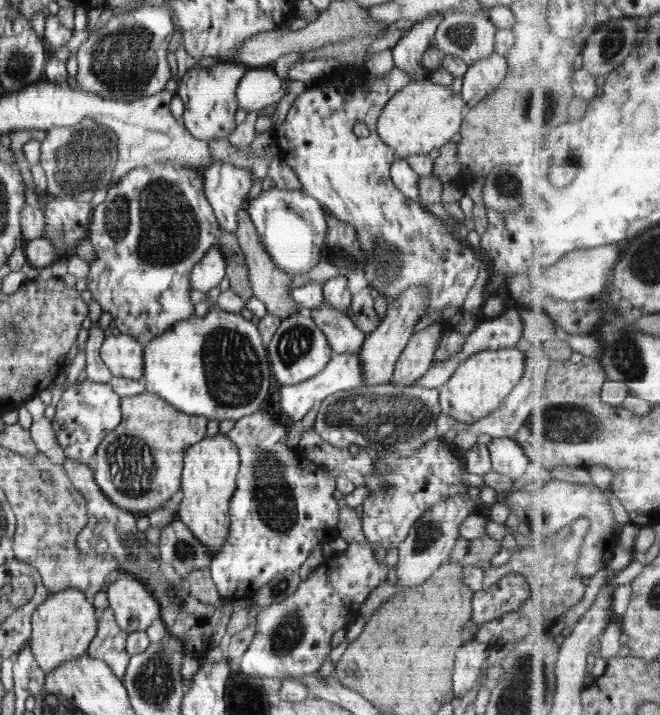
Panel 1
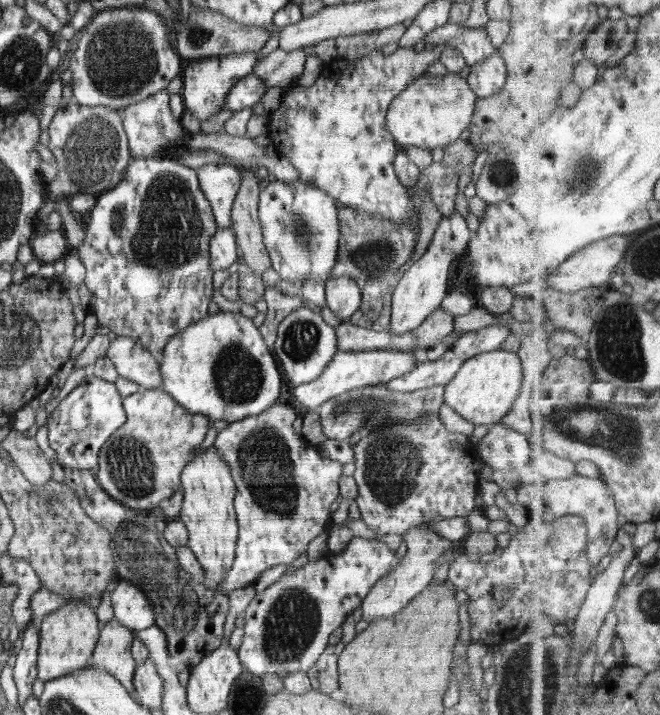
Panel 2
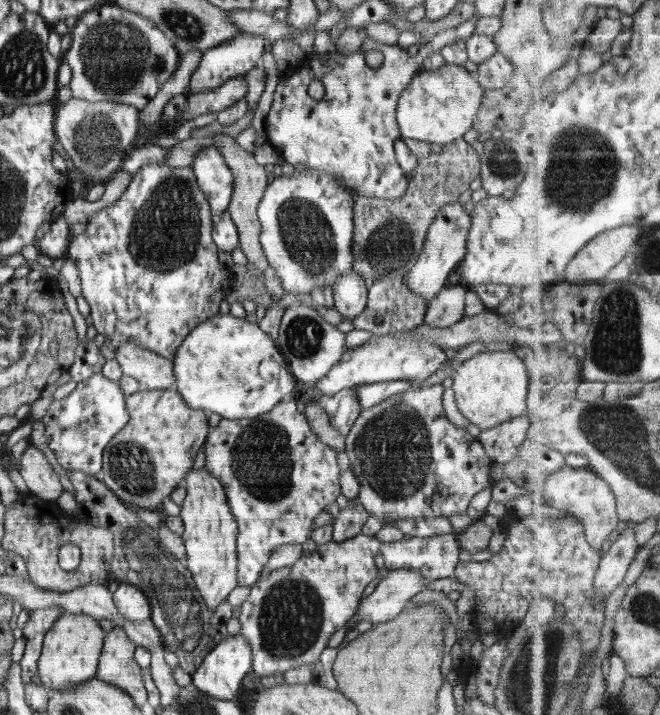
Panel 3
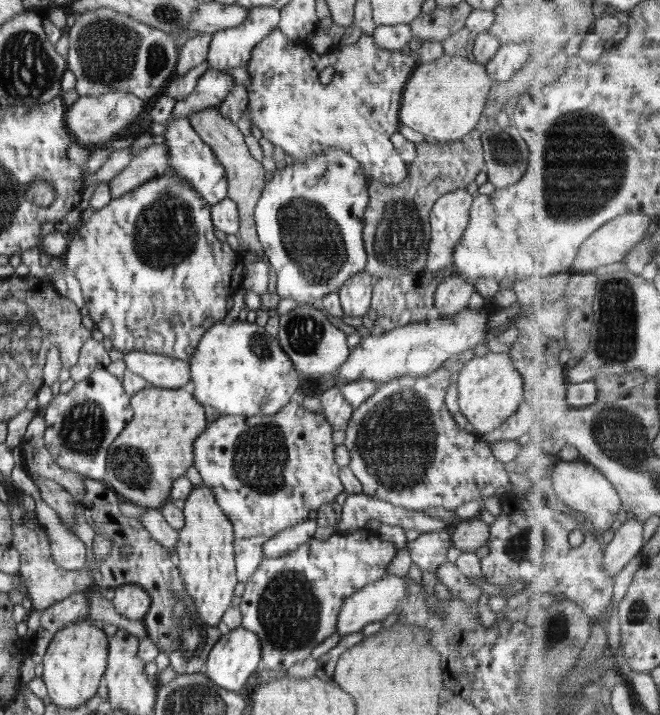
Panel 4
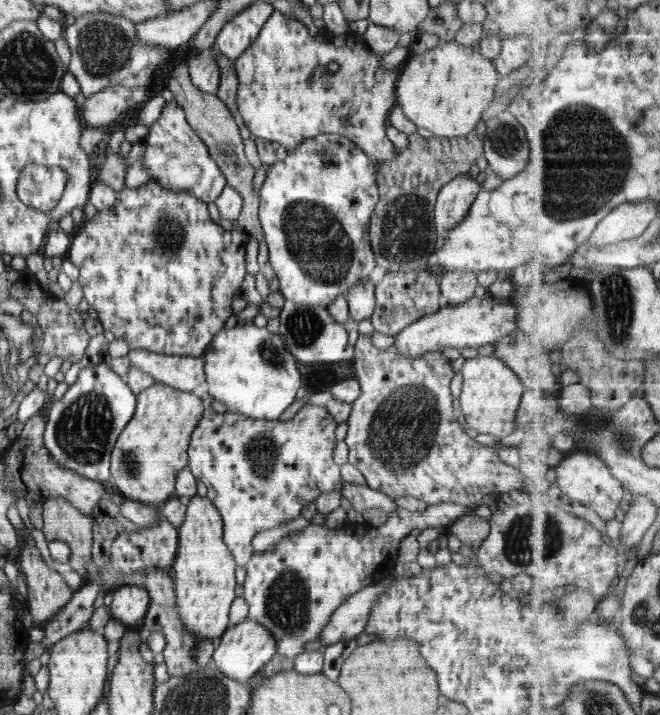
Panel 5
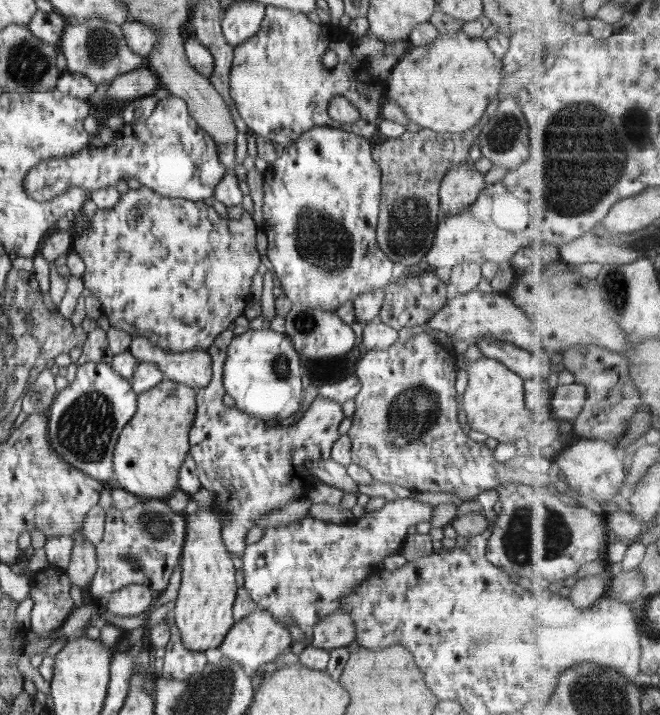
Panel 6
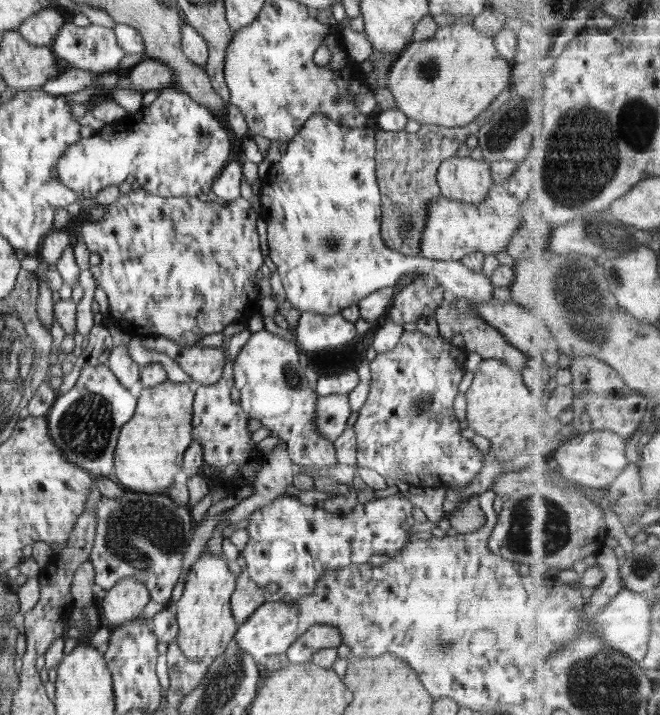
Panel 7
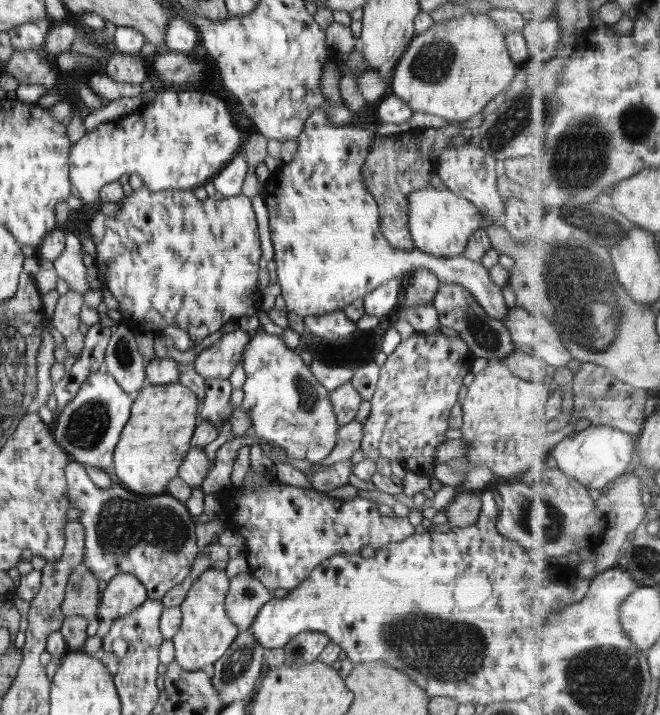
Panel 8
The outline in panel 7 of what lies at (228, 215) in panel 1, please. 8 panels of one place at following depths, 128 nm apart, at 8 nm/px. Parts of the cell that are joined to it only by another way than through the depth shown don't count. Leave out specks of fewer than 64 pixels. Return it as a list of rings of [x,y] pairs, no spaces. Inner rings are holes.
[[[174,87],[166,88],[151,105],[144,106],[134,115],[126,115],[122,120],[105,126],[102,132],[95,132],[90,138],[74,142],[58,160],[55,174],[64,186],[79,194],[81,198],[95,198],[108,186],[118,186],[125,180],[136,180],[140,188],[162,197],[192,196],[208,194],[216,177],[227,166],[230,158],[230,138],[228,129],[222,128],[205,106],[194,102],[188,94],[182,94]]]

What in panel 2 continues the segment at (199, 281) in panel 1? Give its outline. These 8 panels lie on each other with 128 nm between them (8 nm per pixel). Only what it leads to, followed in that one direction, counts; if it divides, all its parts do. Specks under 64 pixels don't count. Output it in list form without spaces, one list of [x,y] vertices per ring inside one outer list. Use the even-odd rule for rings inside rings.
[[[219,228],[209,242],[211,270],[218,272],[232,266],[238,258],[238,246],[234,230]]]

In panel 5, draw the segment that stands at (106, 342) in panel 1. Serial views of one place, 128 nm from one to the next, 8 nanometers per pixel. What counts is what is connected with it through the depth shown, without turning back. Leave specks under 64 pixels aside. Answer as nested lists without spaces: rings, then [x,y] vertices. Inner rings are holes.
[[[146,349],[130,350],[127,354],[132,367],[149,374],[156,383],[162,383],[172,388],[191,392],[205,381],[204,359],[201,356],[170,356],[166,354],[156,354],[154,351]]]

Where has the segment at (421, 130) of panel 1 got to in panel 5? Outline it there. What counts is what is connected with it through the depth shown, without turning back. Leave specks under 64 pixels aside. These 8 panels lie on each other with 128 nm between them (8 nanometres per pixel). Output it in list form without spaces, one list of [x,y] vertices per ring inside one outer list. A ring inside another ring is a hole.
[[[454,40],[438,42],[433,50],[411,55],[403,64],[396,81],[396,105],[417,128],[426,128],[440,137],[464,136],[479,125],[482,112],[503,83],[493,62],[482,57],[477,46],[464,47]]]

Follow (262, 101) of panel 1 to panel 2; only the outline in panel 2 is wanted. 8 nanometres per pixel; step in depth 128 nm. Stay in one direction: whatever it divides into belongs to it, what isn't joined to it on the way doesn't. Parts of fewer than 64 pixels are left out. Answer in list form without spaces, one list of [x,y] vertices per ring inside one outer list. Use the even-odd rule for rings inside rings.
[[[248,74],[228,91],[223,109],[238,111],[251,108],[260,101],[264,94],[267,94],[268,90],[269,88],[266,88],[266,84],[256,74]]]

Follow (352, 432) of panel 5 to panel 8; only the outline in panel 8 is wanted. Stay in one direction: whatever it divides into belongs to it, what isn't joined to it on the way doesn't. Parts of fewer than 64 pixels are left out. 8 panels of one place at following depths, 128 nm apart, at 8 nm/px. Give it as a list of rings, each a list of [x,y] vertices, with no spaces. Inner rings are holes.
[[[413,333],[400,341],[379,368],[379,381],[370,399],[370,414],[362,421],[361,449],[365,458],[399,462],[406,471],[430,475],[436,446],[446,440],[448,416],[456,404],[464,376],[471,372],[476,356],[459,335]]]

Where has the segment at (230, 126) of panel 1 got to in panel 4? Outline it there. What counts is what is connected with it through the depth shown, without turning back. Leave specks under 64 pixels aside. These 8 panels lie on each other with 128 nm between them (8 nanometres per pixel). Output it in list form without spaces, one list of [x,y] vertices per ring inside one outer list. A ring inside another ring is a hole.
[[[255,6],[248,9],[246,21],[242,25],[223,29],[213,34],[207,56],[208,63],[210,63],[209,70],[229,72],[233,68],[247,67],[254,47],[258,46],[262,39],[270,36],[270,33],[278,27],[279,21],[280,9],[272,6]]]

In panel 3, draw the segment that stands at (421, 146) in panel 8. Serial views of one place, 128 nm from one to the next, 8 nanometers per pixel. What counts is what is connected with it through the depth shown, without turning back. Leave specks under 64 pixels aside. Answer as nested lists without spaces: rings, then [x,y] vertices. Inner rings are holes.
[[[463,137],[442,147],[440,154],[430,152],[426,158],[417,160],[416,169],[409,176],[409,186],[402,198],[386,200],[358,195],[353,198],[351,249],[354,262],[351,271],[363,277],[368,289],[382,276],[403,278],[413,268],[436,213],[446,204],[456,202],[462,192],[469,189],[470,183],[481,175],[481,160]],[[368,264],[372,264],[378,274],[372,274],[374,270],[370,270]]]

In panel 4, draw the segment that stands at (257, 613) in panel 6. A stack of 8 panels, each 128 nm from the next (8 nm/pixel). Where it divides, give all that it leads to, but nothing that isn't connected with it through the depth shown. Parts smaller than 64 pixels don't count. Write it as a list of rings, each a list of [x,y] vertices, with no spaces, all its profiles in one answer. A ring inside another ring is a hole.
[[[243,627],[230,631],[209,649],[205,675],[218,686],[232,692],[244,692],[250,674],[260,670],[260,639]]]

